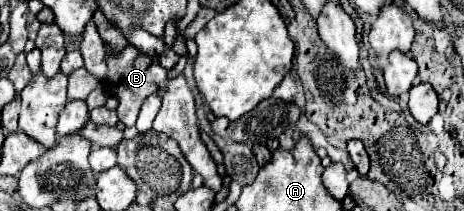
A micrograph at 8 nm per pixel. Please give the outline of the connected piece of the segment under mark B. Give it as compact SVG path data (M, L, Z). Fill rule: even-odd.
M105 44L105 62L107 62L107 76L103 80L103 84L107 86L109 94L117 98L117 116L125 126L135 126L137 114L141 104L153 94L161 98L161 110L155 118L155 130L163 132L167 136L171 136L173 140L177 140L183 156L187 158L187 162L191 164L191 168L203 176L203 184L209 186L211 190L219 192L221 190L221 176L217 174L217 164L213 162L207 146L201 140L201 132L197 126L197 116L195 116L195 100L193 94L185 82L183 74L177 74L173 78L169 78L169 70L165 70L159 64L159 58L151 58L147 54L143 54L139 48L127 44L121 52L115 52L109 44ZM113 78L115 78L115 88L113 88Z

